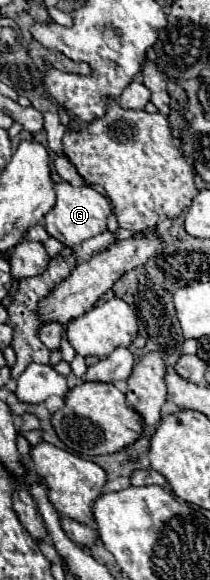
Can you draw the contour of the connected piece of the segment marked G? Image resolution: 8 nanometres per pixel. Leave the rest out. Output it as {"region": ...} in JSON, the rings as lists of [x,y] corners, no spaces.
{"region":[[[68,182],[54,184],[54,192],[56,192],[56,204],[44,216],[44,228],[52,238],[56,238],[62,244],[72,248],[72,246],[82,244],[82,242],[86,242],[86,240],[90,240],[90,238],[94,238],[106,230],[106,218],[108,218],[108,214],[112,214],[108,198],[100,196],[90,186],[78,186],[76,188]]]}

